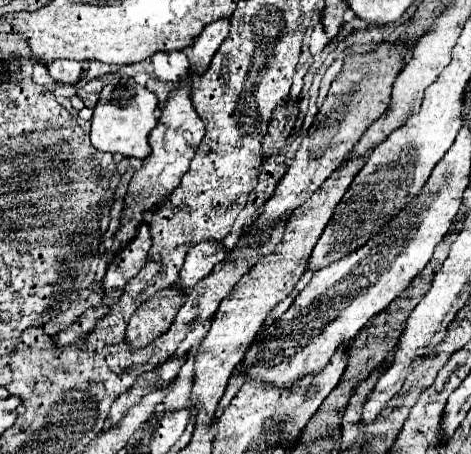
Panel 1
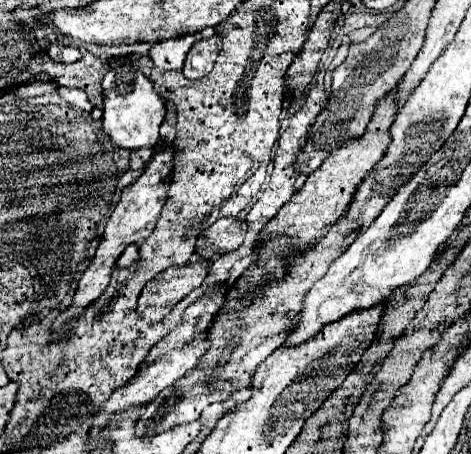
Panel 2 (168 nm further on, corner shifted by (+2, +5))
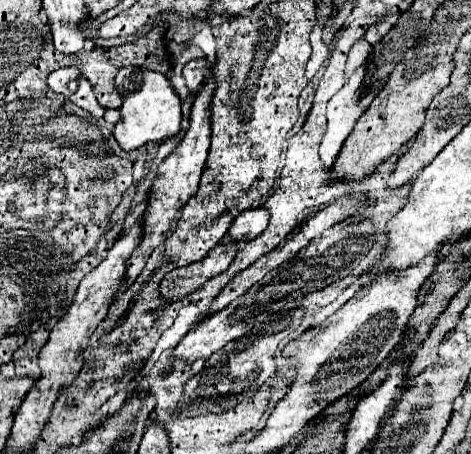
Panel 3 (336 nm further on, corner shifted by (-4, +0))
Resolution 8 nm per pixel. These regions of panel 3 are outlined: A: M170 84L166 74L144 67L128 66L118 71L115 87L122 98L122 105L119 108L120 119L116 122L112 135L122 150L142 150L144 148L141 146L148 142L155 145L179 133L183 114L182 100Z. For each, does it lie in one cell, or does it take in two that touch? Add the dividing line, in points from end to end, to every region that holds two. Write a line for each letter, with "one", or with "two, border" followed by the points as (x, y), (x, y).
A: one

